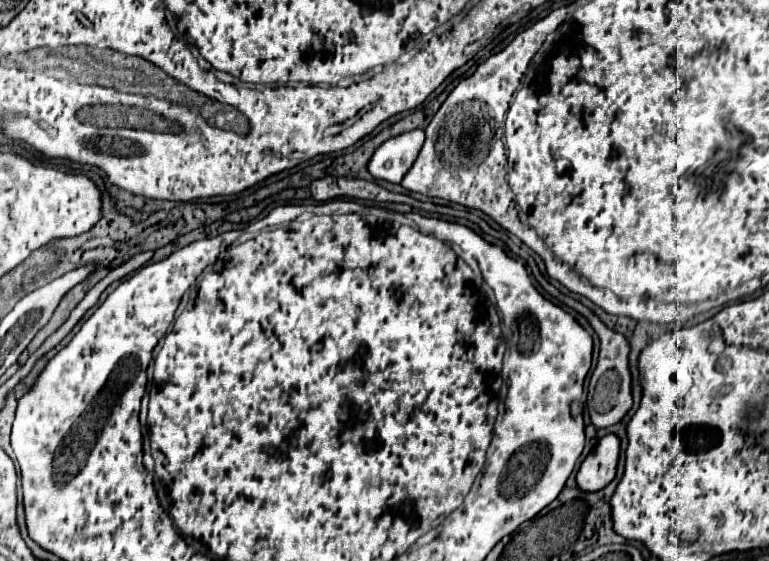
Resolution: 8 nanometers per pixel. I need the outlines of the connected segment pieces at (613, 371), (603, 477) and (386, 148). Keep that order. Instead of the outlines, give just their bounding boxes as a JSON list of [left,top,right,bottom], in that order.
[[557,295,633,429],[577,435,619,493],[369,129,425,183]]

